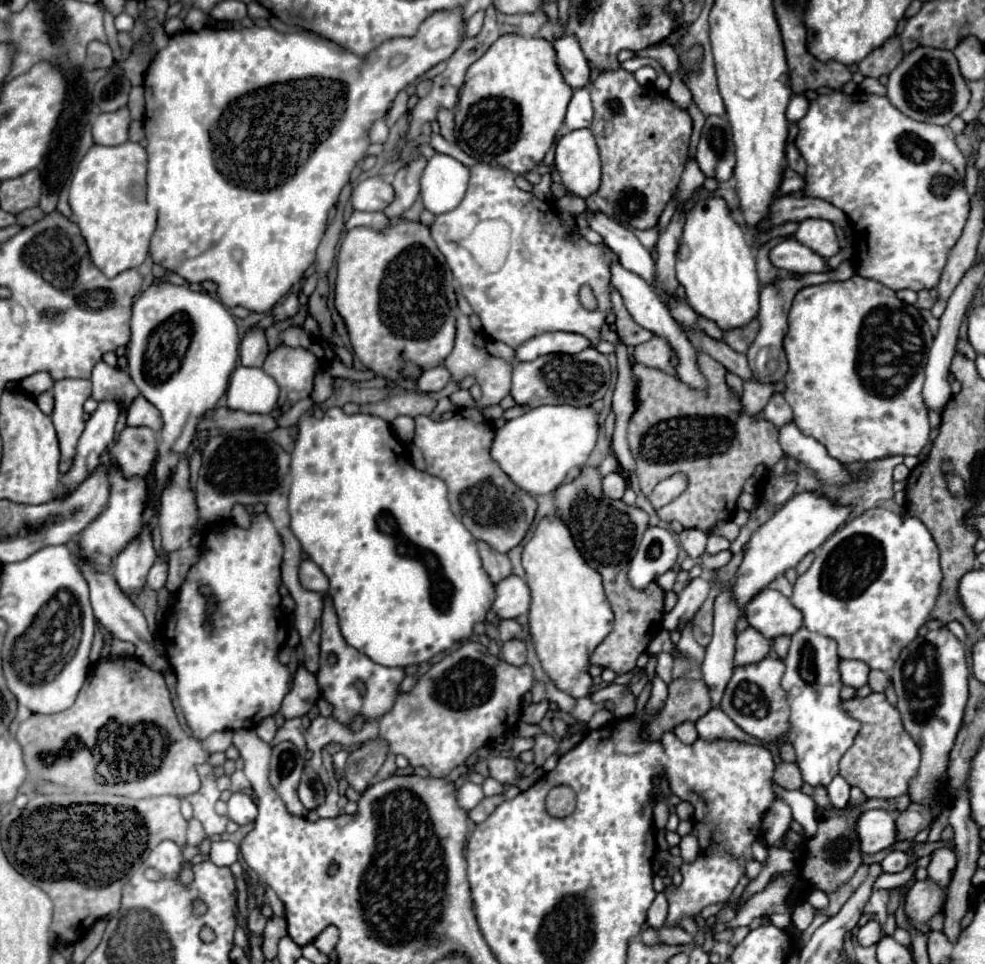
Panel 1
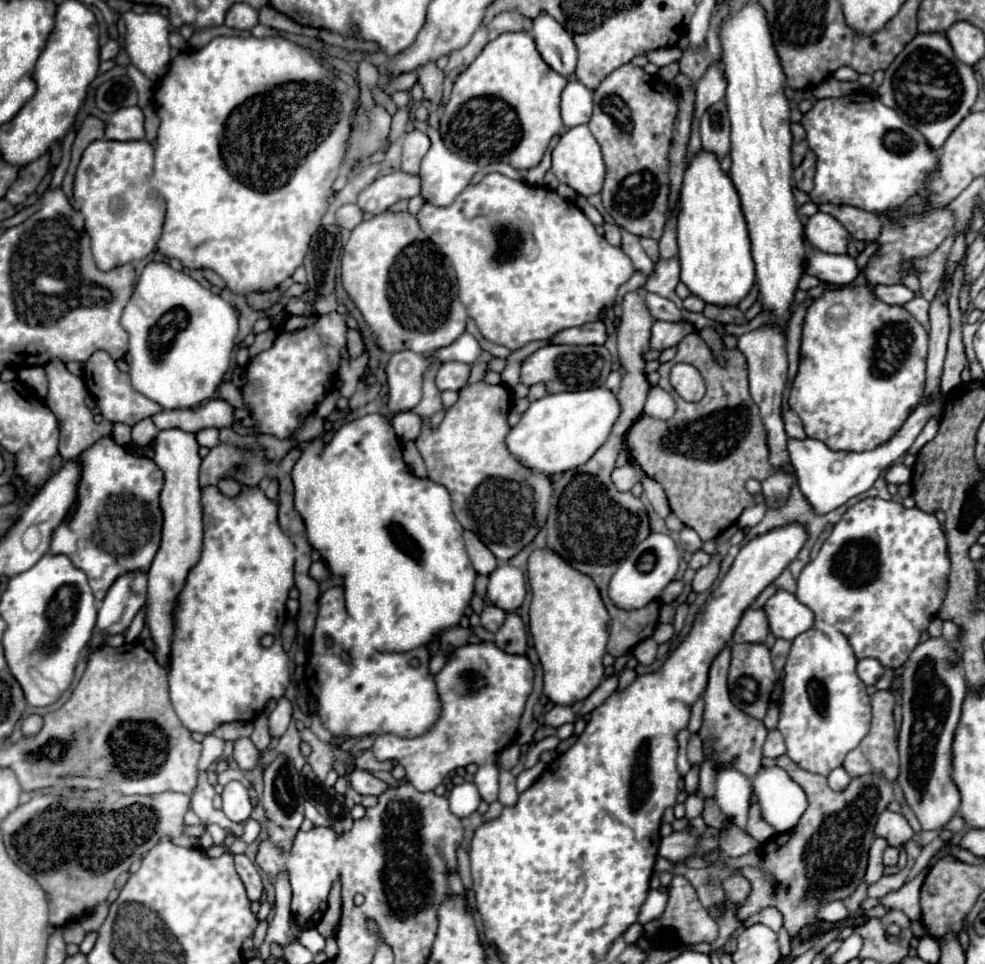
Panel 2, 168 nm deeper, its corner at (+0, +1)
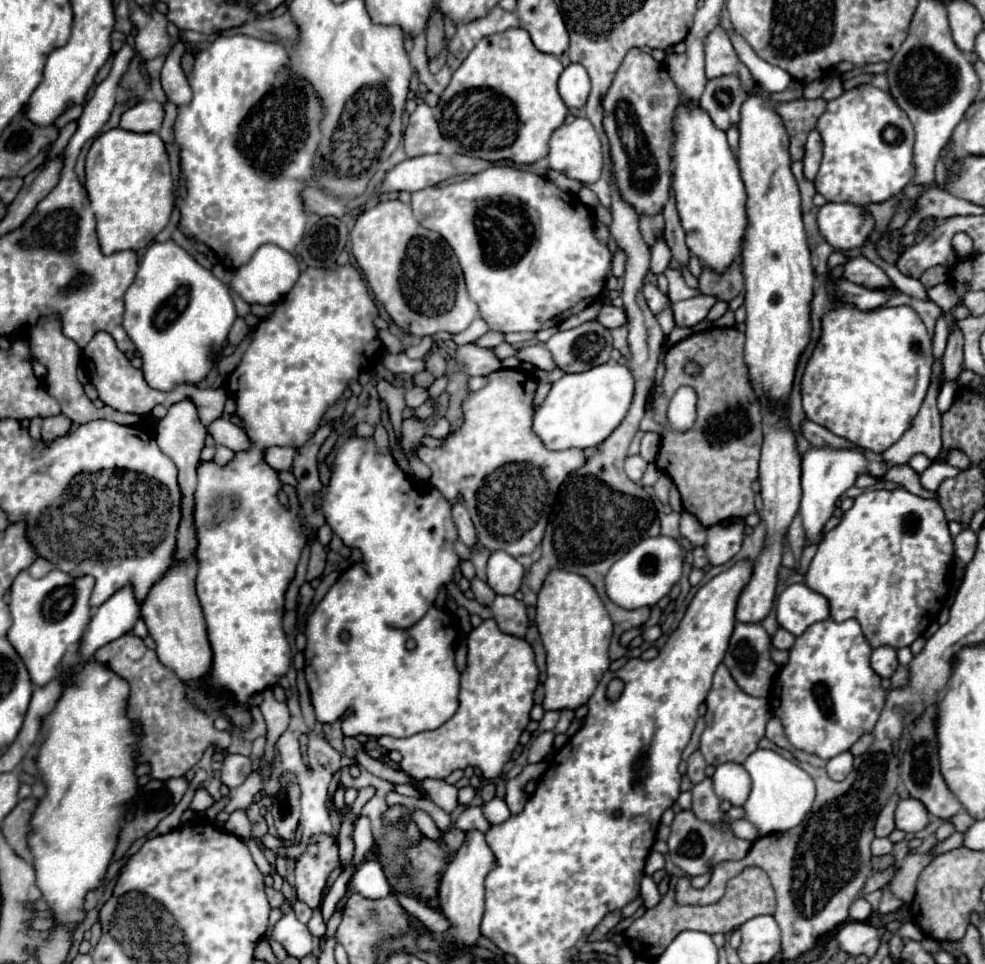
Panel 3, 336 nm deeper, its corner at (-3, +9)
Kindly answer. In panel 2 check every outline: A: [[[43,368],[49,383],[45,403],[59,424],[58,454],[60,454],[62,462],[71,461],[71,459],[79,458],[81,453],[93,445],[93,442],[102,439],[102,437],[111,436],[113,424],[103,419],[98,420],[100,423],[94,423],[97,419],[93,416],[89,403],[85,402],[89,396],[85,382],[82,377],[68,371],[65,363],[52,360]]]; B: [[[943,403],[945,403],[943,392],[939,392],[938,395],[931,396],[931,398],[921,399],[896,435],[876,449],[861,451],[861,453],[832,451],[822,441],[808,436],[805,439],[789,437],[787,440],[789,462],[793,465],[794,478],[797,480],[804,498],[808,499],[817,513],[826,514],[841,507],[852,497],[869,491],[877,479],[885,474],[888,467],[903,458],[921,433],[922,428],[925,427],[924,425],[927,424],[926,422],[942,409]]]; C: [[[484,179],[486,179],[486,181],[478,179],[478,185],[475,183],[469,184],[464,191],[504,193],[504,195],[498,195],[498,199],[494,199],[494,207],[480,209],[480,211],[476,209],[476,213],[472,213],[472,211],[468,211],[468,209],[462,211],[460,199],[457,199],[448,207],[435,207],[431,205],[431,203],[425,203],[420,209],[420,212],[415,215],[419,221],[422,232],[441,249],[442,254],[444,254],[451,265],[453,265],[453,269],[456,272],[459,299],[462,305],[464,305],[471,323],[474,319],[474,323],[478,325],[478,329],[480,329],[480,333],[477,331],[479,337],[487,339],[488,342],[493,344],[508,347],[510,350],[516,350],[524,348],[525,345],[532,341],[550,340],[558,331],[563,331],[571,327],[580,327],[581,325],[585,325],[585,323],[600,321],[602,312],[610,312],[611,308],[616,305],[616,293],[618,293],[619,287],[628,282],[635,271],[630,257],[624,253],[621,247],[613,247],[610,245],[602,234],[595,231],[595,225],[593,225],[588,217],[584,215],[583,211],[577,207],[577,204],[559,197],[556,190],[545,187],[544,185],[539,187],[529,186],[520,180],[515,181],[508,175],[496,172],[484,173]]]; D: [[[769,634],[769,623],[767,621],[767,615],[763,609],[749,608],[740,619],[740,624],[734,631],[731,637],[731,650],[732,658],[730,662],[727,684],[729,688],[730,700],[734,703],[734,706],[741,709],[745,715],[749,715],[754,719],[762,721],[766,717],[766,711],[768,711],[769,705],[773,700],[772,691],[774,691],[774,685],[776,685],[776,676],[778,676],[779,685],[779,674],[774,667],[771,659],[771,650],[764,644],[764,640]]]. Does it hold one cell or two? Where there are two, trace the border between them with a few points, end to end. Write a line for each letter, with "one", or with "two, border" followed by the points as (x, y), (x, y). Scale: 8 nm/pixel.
A: one
B: one
C: one
D: two, border (732, 643), (760, 642), (763, 644)

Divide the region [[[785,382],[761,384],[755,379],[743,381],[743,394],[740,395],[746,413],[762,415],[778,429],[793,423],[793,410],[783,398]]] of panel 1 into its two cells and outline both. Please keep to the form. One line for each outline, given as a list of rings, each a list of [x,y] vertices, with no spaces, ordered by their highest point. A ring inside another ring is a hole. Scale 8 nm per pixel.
[[[755,379],[743,381],[743,394],[740,395],[743,409],[752,416],[761,415],[762,409],[768,404],[770,397],[774,394],[783,394],[785,382],[776,384],[761,384]]]
[[[783,394],[771,396],[766,407],[762,409],[761,415],[762,418],[772,422],[778,429],[793,423],[793,410],[783,398]]]

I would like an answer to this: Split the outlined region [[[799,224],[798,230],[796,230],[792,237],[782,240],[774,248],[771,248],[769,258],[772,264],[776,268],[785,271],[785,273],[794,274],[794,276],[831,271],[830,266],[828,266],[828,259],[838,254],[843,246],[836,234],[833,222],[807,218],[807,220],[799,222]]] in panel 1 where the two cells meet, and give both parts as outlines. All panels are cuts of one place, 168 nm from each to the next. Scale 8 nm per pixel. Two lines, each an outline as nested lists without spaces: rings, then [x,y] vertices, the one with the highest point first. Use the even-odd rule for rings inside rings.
[[[807,218],[807,220],[799,222],[799,224],[798,230],[792,237],[804,244],[804,246],[808,246],[808,248],[825,258],[835,256],[841,251],[843,245],[839,241],[833,222]]]
[[[793,237],[786,238],[771,248],[769,258],[776,268],[794,276],[831,271],[829,258],[820,256]]]

